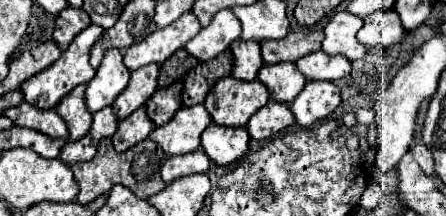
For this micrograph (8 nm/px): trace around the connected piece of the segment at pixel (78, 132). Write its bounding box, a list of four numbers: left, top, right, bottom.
[56,85,92,141]

